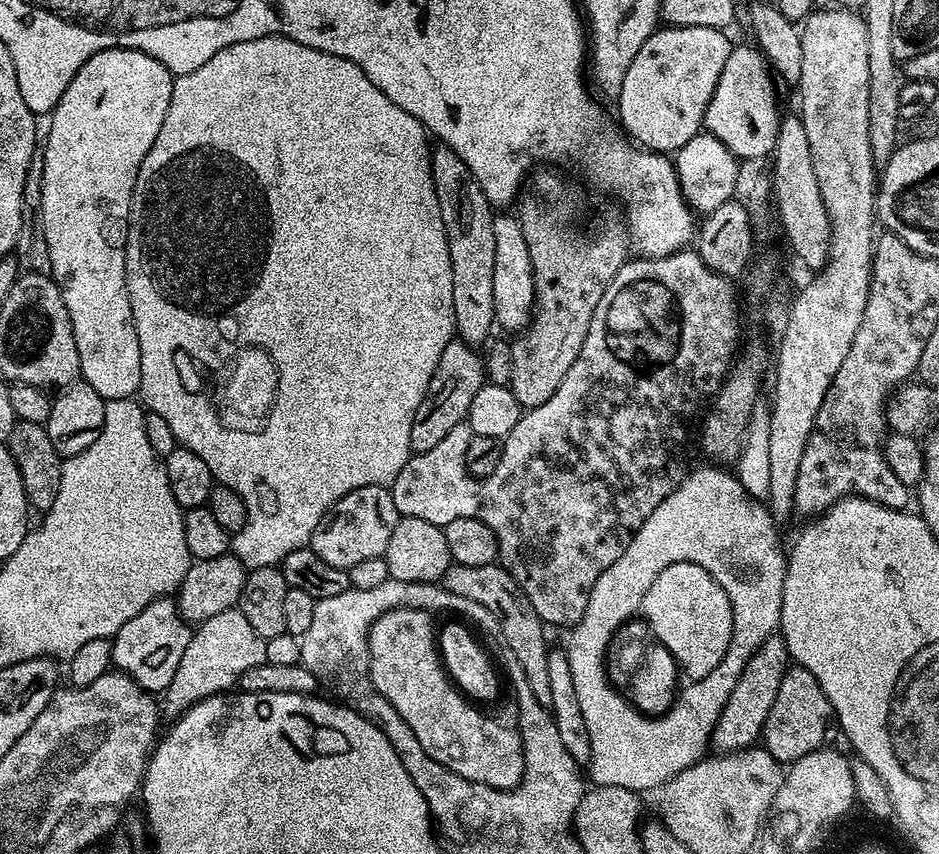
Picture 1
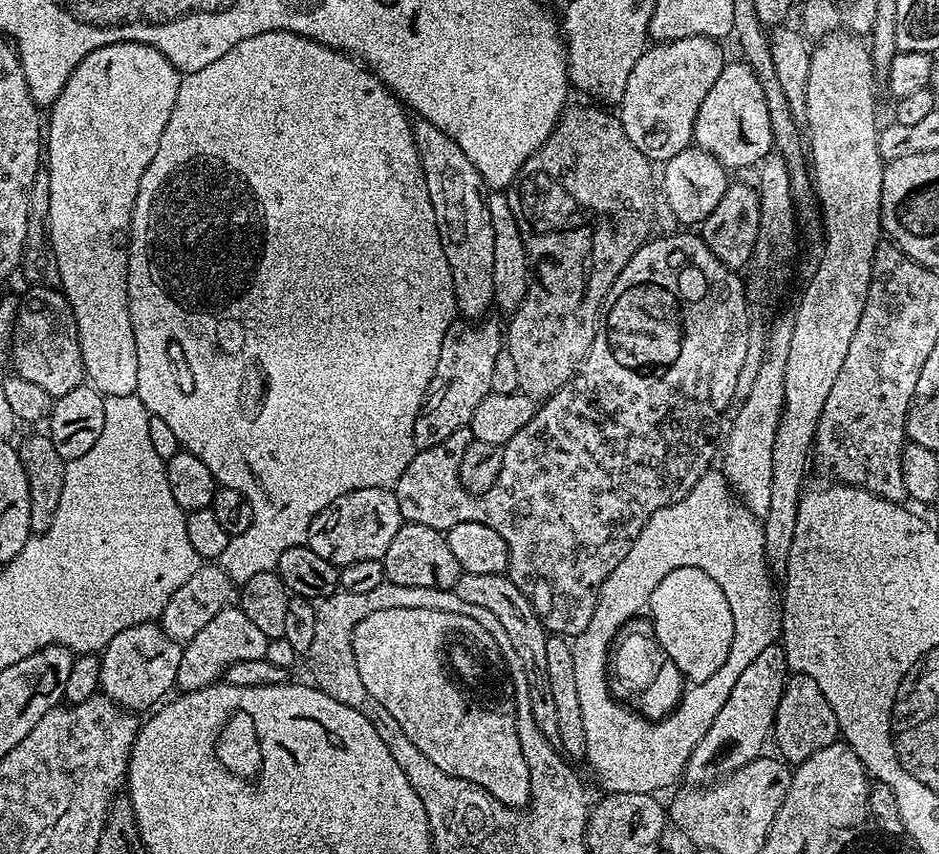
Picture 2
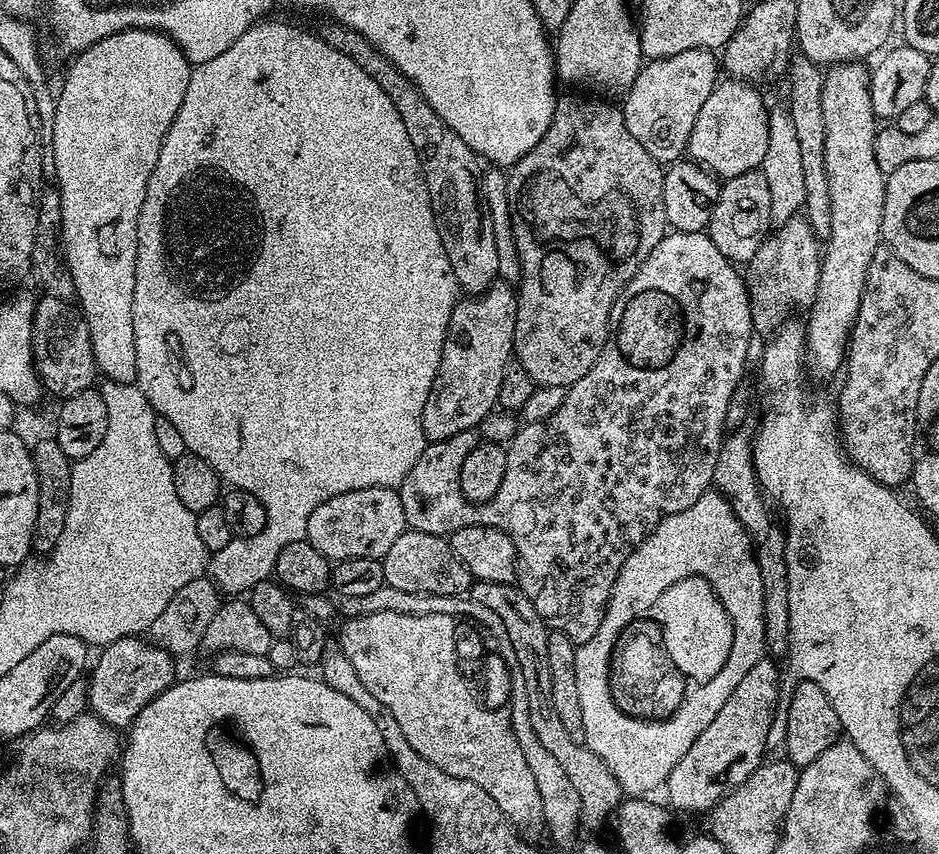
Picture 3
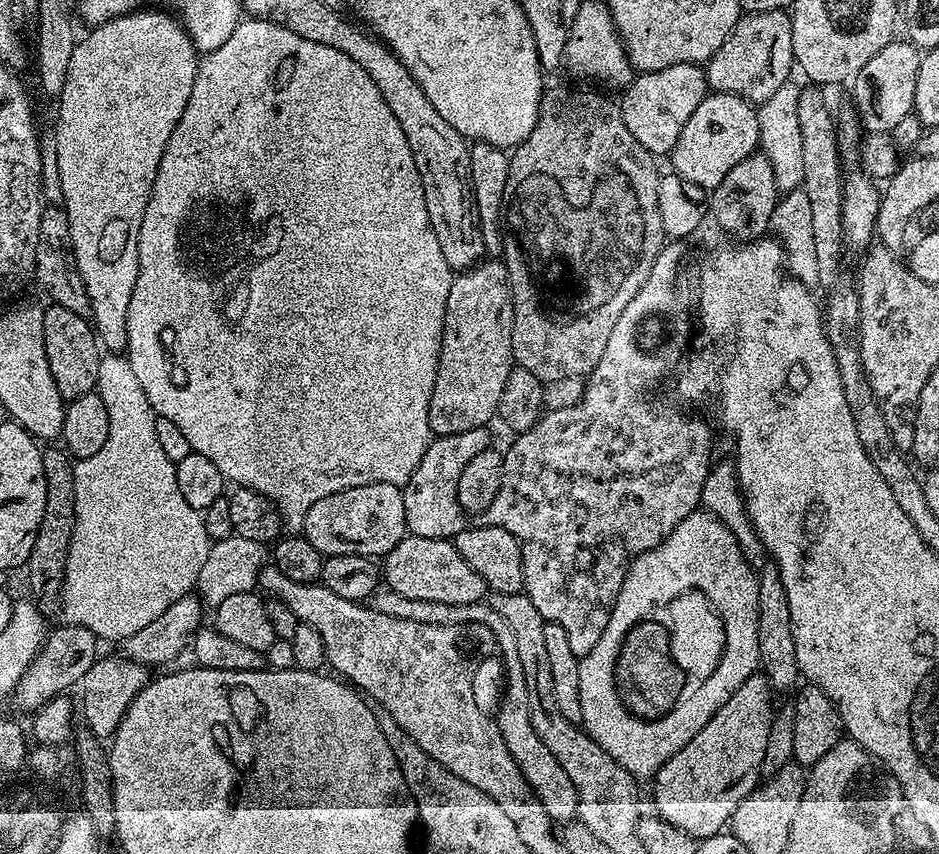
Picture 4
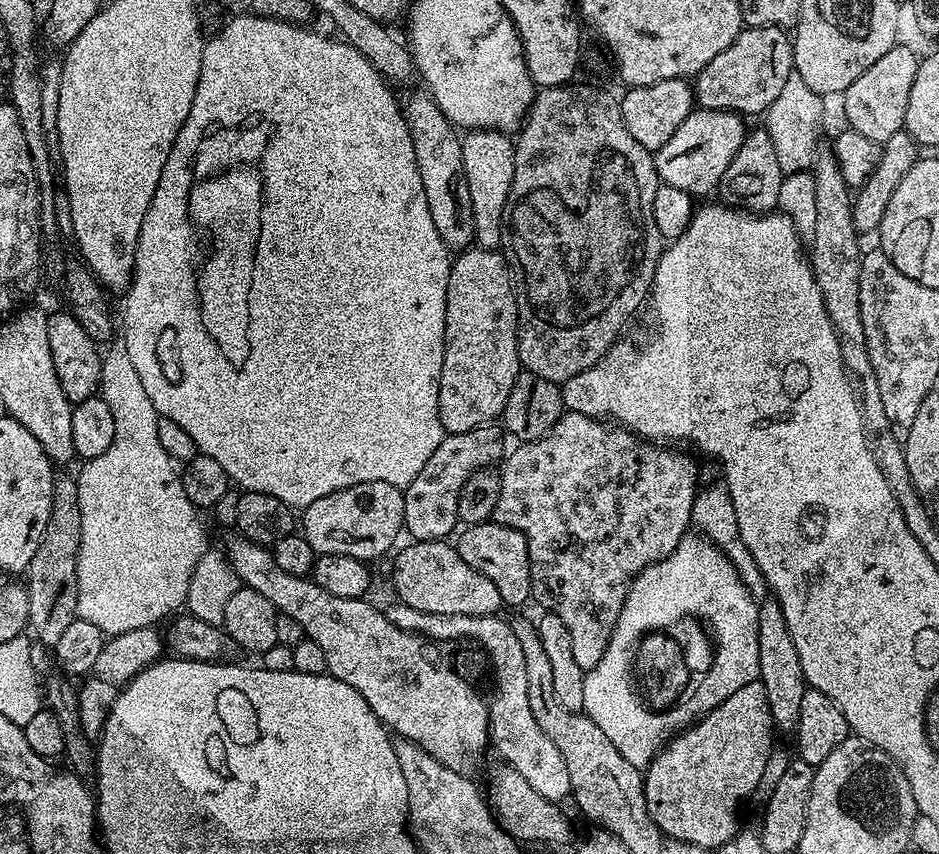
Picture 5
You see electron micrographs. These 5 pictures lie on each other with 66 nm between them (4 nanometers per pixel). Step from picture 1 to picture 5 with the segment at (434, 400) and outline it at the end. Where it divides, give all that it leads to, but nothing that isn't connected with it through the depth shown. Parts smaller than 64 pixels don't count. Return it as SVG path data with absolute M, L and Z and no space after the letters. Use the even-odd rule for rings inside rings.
M479 246L463 249L453 259L446 286L444 357L438 386L438 418L445 433L482 428L503 417L506 398L510 398L510 390L514 390L514 382L522 371L516 341L517 327L516 285L512 283L512 270L503 251Z

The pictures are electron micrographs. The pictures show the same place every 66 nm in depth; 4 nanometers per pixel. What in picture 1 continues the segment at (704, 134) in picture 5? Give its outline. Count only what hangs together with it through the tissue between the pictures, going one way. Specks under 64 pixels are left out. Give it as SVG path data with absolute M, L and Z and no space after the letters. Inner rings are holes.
M733 47L730 58L726 58L726 66L722 66L722 78L718 78L714 98L710 98L710 106L704 115L707 132L740 160L773 155L782 117L782 110L776 105L776 88L772 85L774 72L759 47L751 47Z

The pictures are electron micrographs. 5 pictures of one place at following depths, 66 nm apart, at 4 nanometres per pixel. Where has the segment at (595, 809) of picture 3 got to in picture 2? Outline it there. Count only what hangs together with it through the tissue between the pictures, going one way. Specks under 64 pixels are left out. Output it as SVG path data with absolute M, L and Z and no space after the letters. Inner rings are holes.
M469 572L461 574L454 591L458 598L490 610L490 614L496 615L498 622L502 622L506 634L510 637L510 643L514 645L514 651L526 670L526 682L530 690L530 714L534 714L538 730L542 730L542 734L546 734L548 740L558 741L558 717L554 697L550 694L550 673L546 671L546 642L549 633L538 618L538 614L534 614L534 606L530 606L526 594L522 594L522 590L518 590L518 586L514 586L514 582L506 574L499 576Z

